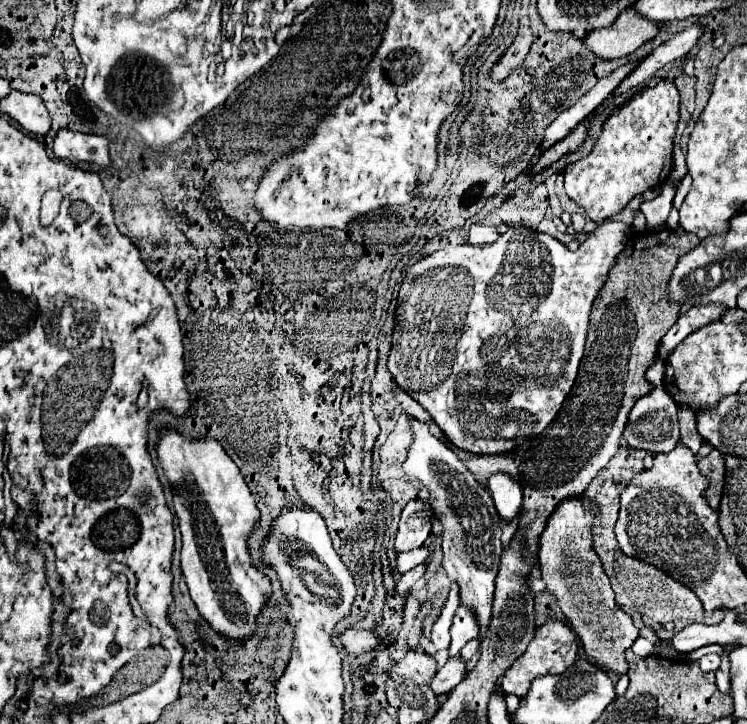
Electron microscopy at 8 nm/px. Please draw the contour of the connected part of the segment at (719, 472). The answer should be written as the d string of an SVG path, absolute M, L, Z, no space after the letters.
M714 449L704 459L698 459L698 469L710 481L706 499L708 499L708 503L710 503L712 509L718 509L720 495L722 495L722 489L724 489L724 461L722 461L722 455Z

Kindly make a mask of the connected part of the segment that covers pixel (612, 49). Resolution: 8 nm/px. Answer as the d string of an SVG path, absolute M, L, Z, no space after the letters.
M634 9L624 11L610 27L596 29L586 35L586 45L602 59L628 57L640 45L654 39L660 33L660 25L644 19Z

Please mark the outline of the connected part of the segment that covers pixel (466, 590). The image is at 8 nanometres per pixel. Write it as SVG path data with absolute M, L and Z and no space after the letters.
M412 419L414 443L410 447L408 459L404 461L404 473L410 479L418 479L428 487L428 501L444 527L442 549L444 561L442 567L452 581L460 585L460 599L466 607L476 613L480 633L488 629L494 597L494 579L500 565L500 535L502 523L494 507L490 493L468 473L464 463L450 451L446 445L430 433L426 423Z

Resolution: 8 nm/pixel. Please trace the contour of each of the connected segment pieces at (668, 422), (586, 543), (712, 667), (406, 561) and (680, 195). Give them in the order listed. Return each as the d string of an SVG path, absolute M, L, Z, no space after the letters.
M656 387L652 393L638 399L634 407L636 421L628 421L624 441L634 449L646 449L655 454L672 451L678 443L678 417L676 403L664 387Z
M572 497L558 505L540 537L538 559L542 581L558 599L558 605L570 621L574 633L580 637L588 659L608 671L616 671L618 675L622 675L628 671L624 653L632 647L640 633L638 627L632 623L632 617L616 605L610 579L606 577L598 555L592 551L592 521L594 513L584 511L582 497Z
M708 653L704 657L698 659L698 665L704 669L704 671L716 671L720 667L720 655L716 653Z
M420 547L420 549L416 549L416 551L400 553L400 555L398 555L398 573L406 573L406 571L410 571L412 567L424 563L428 555L430 555L430 549L428 549L428 547Z
M686 175L686 177L684 177L684 181L680 183L680 187L678 187L676 195L674 195L674 209L678 209L678 207L682 205L682 201L684 201L686 193L690 191L690 183L692 183L692 177L690 177L690 175Z

